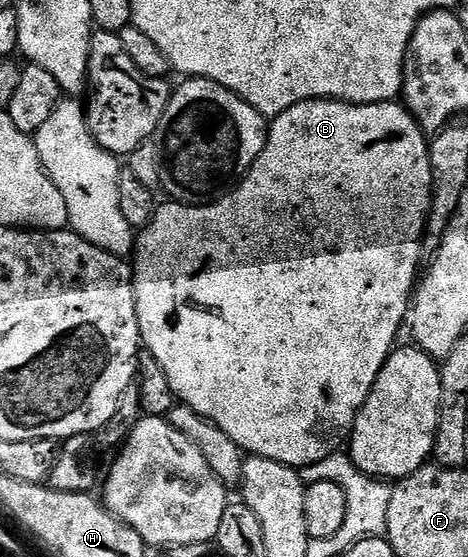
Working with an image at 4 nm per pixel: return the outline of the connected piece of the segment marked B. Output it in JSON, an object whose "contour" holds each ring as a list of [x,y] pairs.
{"contour":[[[312,97],[312,98],[310,98],[310,99],[305,99],[305,100],[303,100],[303,102],[301,102],[301,103],[295,103],[295,104],[294,104],[294,105],[292,105],[292,107],[290,107],[290,108],[289,108],[289,109],[285,109],[285,110],[284,110],[284,111],[282,111],[282,112],[281,112],[281,113],[280,113],[280,115],[277,115],[277,116],[274,116],[274,118],[272,118],[272,119],[271,119],[271,120],[270,120],[270,123],[269,123],[269,130],[268,130],[268,131],[267,131],[267,132],[266,132],[266,135],[265,135],[265,138],[264,138],[264,140],[263,140],[263,142],[262,142],[262,144],[261,144],[261,146],[260,146],[260,147],[259,147],[259,148],[258,148],[258,151],[259,151],[259,150],[260,150],[260,151],[259,151],[259,156],[257,156],[257,155],[258,155],[258,151],[257,151],[257,154],[256,154],[256,155],[255,155],[255,156],[254,156],[254,158],[252,158],[252,159],[251,159],[251,160],[250,160],[250,162],[251,162],[251,161],[252,161],[252,163],[251,163],[251,168],[249,168],[249,169],[248,169],[248,171],[247,171],[247,172],[245,172],[245,171],[246,171],[246,170],[244,170],[244,171],[243,171],[243,172],[242,172],[242,175],[243,175],[243,174],[244,174],[244,175],[243,175],[243,180],[241,180],[241,181],[240,181],[240,183],[239,183],[239,184],[237,184],[237,185],[236,185],[236,187],[235,187],[235,188],[233,188],[233,189],[232,189],[232,191],[231,191],[231,192],[229,192],[229,193],[228,193],[228,195],[223,195],[223,196],[221,196],[221,197],[220,197],[220,199],[215,199],[215,200],[213,200],[213,201],[212,201],[212,203],[167,203],[167,204],[165,204],[165,205],[164,205],[164,207],[163,207],[163,204],[162,204],[162,205],[159,205],[159,206],[156,206],[156,208],[155,208],[155,210],[154,210],[154,212],[153,212],[153,214],[152,214],[152,216],[151,216],[151,218],[150,218],[150,219],[148,219],[148,221],[147,221],[147,225],[146,225],[146,227],[144,227],[144,228],[142,228],[142,230],[140,230],[140,231],[139,231],[139,232],[138,232],[138,235],[137,235],[137,242],[136,242],[136,243],[135,243],[135,244],[134,244],[134,247],[133,247],[133,278],[134,278],[134,281],[135,281],[135,304],[136,304],[136,305],[137,305],[137,321],[138,321],[138,322],[139,322],[139,334],[140,334],[140,336],[141,336],[141,343],[142,343],[142,346],[143,346],[143,347],[144,347],[144,348],[146,348],[146,350],[149,350],[149,351],[151,351],[151,352],[152,352],[152,353],[153,353],[153,357],[157,357],[157,361],[158,361],[158,362],[159,362],[159,364],[160,364],[160,365],[161,365],[161,369],[162,369],[162,370],[163,370],[163,371],[164,371],[164,373],[165,373],[165,374],[166,374],[166,375],[167,375],[167,380],[168,380],[168,381],[169,381],[169,385],[170,385],[170,386],[171,386],[171,390],[172,390],[172,392],[174,392],[174,394],[175,394],[175,395],[176,395],[176,396],[178,396],[178,398],[179,398],[179,395],[180,395],[180,397],[181,397],[181,398],[183,398],[183,399],[184,399],[184,401],[185,401],[185,402],[187,402],[187,403],[188,403],[188,405],[189,405],[189,406],[191,406],[191,407],[192,407],[192,409],[193,409],[193,410],[195,410],[195,411],[197,411],[197,412],[198,412],[198,413],[199,413],[199,414],[201,414],[201,415],[205,415],[205,416],[206,416],[206,417],[207,417],[207,418],[209,418],[209,419],[213,419],[213,420],[209,420],[209,421],[212,421],[212,422],[213,422],[213,423],[214,423],[214,424],[215,424],[215,425],[216,425],[216,426],[218,426],[218,427],[220,427],[220,428],[221,428],[221,429],[222,429],[222,430],[223,430],[223,431],[224,431],[224,432],[225,432],[225,433],[227,433],[227,434],[228,434],[228,435],[229,435],[229,437],[231,437],[231,438],[232,438],[232,439],[233,439],[233,441],[235,441],[235,442],[236,442],[236,444],[237,444],[237,445],[238,445],[238,446],[239,446],[239,448],[242,448],[242,450],[243,450],[243,451],[244,451],[244,452],[247,452],[247,453],[250,453],[250,454],[251,454],[251,455],[264,455],[264,456],[266,456],[266,457],[267,457],[267,458],[273,458],[273,459],[275,459],[275,460],[277,460],[277,462],[283,462],[283,463],[287,463],[287,464],[288,464],[288,466],[290,466],[290,467],[294,467],[294,468],[296,468],[296,469],[300,469],[300,468],[302,468],[302,467],[305,467],[305,466],[309,466],[309,465],[311,465],[311,464],[313,464],[313,463],[315,463],[315,462],[321,462],[321,460],[323,460],[323,459],[329,459],[329,458],[331,458],[331,455],[332,455],[332,454],[334,454],[334,453],[335,453],[335,452],[338,452],[338,451],[339,451],[339,450],[340,450],[340,448],[342,448],[342,447],[343,447],[343,446],[344,446],[344,443],[345,443],[345,440],[346,440],[346,439],[347,439],[347,438],[348,438],[348,436],[350,436],[350,433],[351,433],[351,431],[352,431],[352,429],[354,429],[354,428],[355,428],[355,418],[356,418],[356,417],[357,417],[357,416],[358,416],[358,415],[359,415],[359,411],[360,411],[360,409],[361,409],[361,408],[363,408],[363,406],[364,406],[364,405],[365,405],[365,401],[366,401],[366,400],[367,400],[367,398],[368,398],[368,397],[369,397],[369,393],[370,393],[370,392],[371,392],[371,390],[372,390],[372,389],[373,389],[373,385],[374,385],[374,384],[375,384],[375,382],[376,382],[376,381],[377,381],[377,377],[378,377],[378,376],[379,376],[379,374],[380,374],[380,373],[381,373],[381,369],[382,369],[382,368],[383,368],[383,366],[384,366],[384,365],[385,365],[385,361],[386,361],[386,360],[387,360],[387,358],[388,358],[388,357],[390,357],[390,355],[391,355],[391,353],[392,353],[392,350],[393,350],[393,348],[394,348],[394,347],[395,347],[395,346],[396,346],[396,343],[397,343],[397,340],[395,340],[395,338],[397,338],[397,337],[398,337],[398,335],[399,335],[399,330],[401,330],[401,329],[402,329],[402,327],[403,327],[403,330],[404,330],[404,327],[405,327],[405,320],[406,320],[406,319],[407,319],[407,318],[408,318],[408,315],[409,315],[409,312],[410,312],[410,310],[411,310],[411,304],[412,304],[412,302],[413,302],[413,292],[414,292],[414,291],[415,291],[415,290],[416,290],[416,287],[417,287],[417,280],[418,280],[418,279],[419,279],[419,278],[420,278],[420,275],[421,275],[421,267],[420,267],[420,271],[419,271],[419,262],[421,262],[421,261],[422,261],[422,259],[423,259],[423,239],[424,239],[424,240],[425,240],[425,232],[426,232],[426,229],[427,229],[427,215],[428,215],[428,214],[429,214],[429,213],[430,213],[430,207],[431,207],[431,198],[432,198],[432,191],[433,191],[433,190],[434,190],[434,188],[435,188],[435,183],[434,183],[434,173],[433,173],[433,169],[432,169],[432,168],[431,168],[431,165],[430,165],[430,149],[429,149],[429,139],[428,139],[428,136],[427,136],[427,137],[425,137],[425,136],[423,136],[423,134],[425,134],[425,131],[424,131],[424,128],[423,128],[423,127],[422,127],[422,126],[421,126],[421,124],[420,124],[420,122],[419,122],[419,120],[418,120],[418,119],[416,119],[416,118],[415,118],[415,116],[414,116],[414,114],[412,114],[412,112],[411,112],[411,111],[410,111],[410,110],[408,110],[408,108],[407,108],[407,107],[406,107],[406,106],[404,106],[404,104],[403,104],[403,103],[402,103],[402,102],[399,102],[399,101],[388,101],[388,102],[385,102],[385,103],[348,103],[348,102],[347,102],[347,100],[346,100],[346,99],[332,99],[332,98],[330,98],[330,97]]]}

